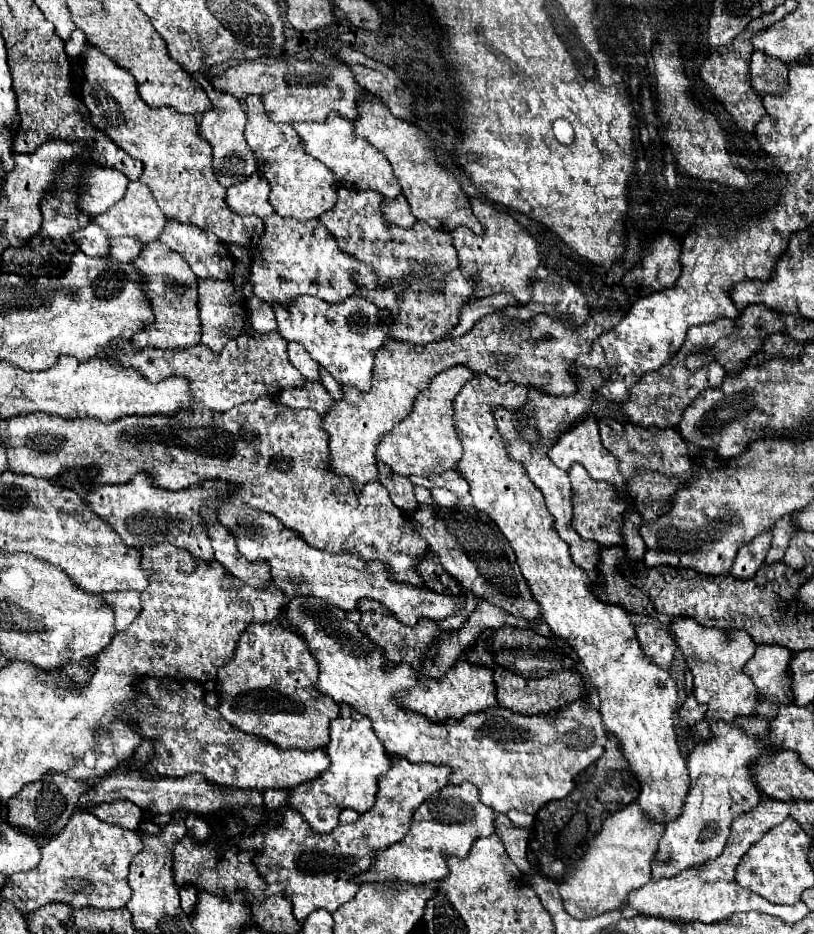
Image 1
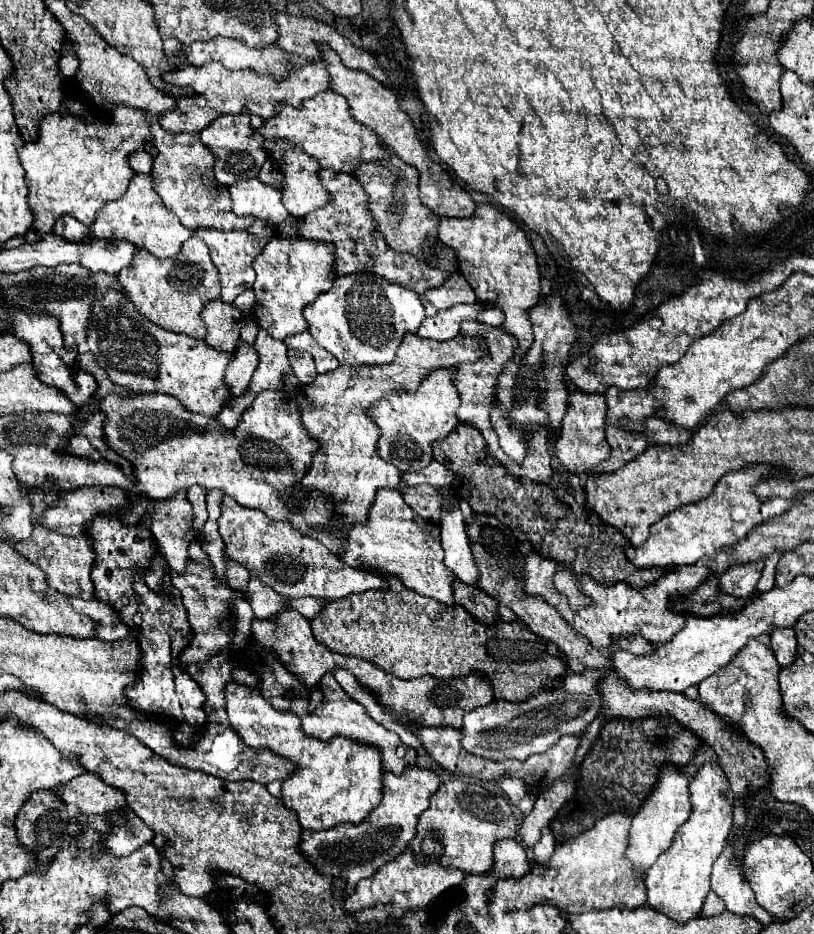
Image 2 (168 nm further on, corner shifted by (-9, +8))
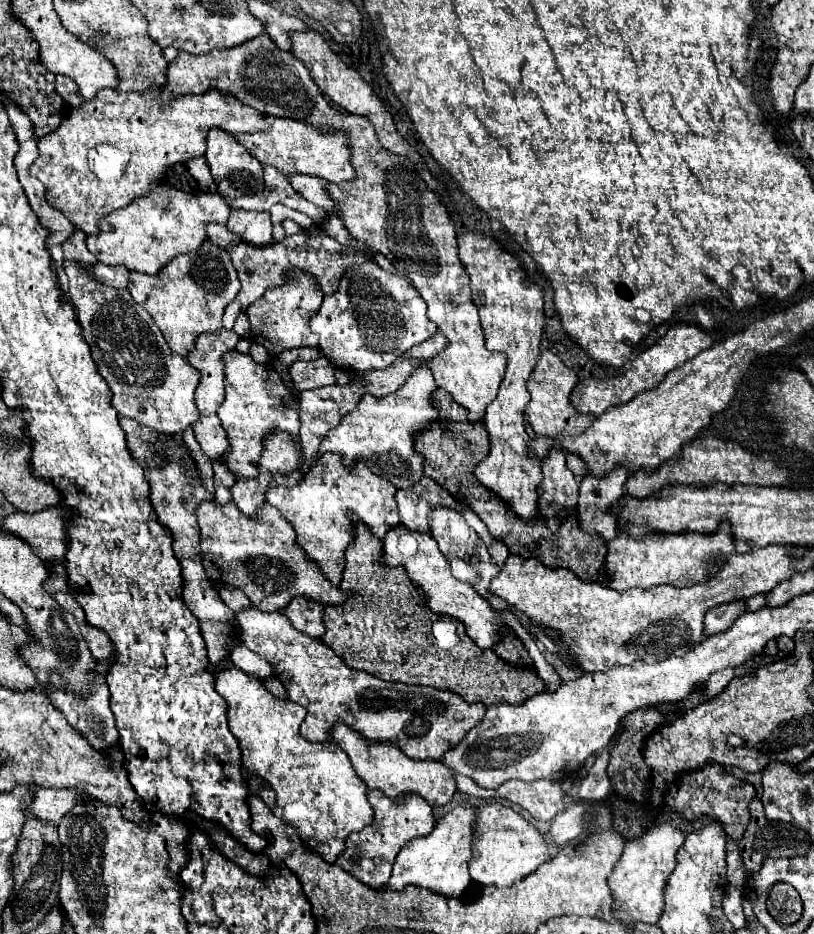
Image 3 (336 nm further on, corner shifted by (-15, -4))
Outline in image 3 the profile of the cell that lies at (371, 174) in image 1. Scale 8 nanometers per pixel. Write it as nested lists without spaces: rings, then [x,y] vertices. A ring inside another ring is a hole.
[[[266,117],[270,127],[266,131],[248,135],[248,133],[238,133],[236,141],[244,145],[244,149],[256,157],[262,165],[272,165],[286,177],[292,177],[296,173],[304,175],[314,175],[320,179],[326,179],[330,183],[342,183],[350,181],[354,177],[352,165],[348,165],[348,141],[340,137],[340,133],[334,133],[332,137],[324,137],[322,133],[316,133],[310,125],[296,123],[292,119],[276,119],[276,117]]]

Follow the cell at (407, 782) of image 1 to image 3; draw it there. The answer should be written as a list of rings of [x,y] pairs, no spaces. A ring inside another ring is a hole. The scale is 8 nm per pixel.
[[[368,791],[368,803],[374,809],[374,821],[364,827],[358,833],[352,833],[346,841],[346,849],[340,853],[340,857],[336,859],[336,863],[352,873],[354,877],[358,877],[360,881],[364,881],[364,885],[372,887],[372,889],[380,889],[388,883],[390,875],[392,875],[392,863],[398,855],[398,851],[416,837],[426,837],[432,833],[434,829],[434,813],[432,807],[416,795],[408,795],[404,799],[404,803],[398,807],[394,801],[390,801],[384,793],[380,791]]]

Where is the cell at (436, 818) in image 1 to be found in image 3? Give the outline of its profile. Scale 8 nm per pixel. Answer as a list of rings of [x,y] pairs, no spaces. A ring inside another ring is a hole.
[[[500,803],[480,805],[478,821],[480,827],[474,833],[474,855],[470,861],[470,875],[476,883],[512,887],[522,877],[528,877],[532,871],[536,871],[542,863],[550,861],[544,835],[514,809]]]

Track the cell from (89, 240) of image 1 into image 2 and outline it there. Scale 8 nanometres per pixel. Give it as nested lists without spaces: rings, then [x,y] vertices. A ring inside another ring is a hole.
[[[66,215],[66,219],[70,219],[70,221],[56,221],[56,225],[54,225],[56,235],[62,235],[62,237],[76,241],[76,243],[86,241],[90,237],[90,229],[86,225],[82,225],[78,219],[74,219],[70,215]]]

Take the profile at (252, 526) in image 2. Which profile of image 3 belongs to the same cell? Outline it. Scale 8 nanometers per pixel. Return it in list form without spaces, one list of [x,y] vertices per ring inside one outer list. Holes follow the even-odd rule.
[[[210,499],[196,507],[196,517],[200,525],[202,565],[208,579],[218,585],[230,583],[238,587],[256,609],[264,613],[282,611],[284,605],[300,593],[324,603],[340,603],[344,599],[340,589],[328,585],[328,581],[316,573],[316,565],[304,561],[302,549],[296,549],[296,533],[292,525],[276,507],[264,503],[256,509],[254,517],[248,517],[240,513],[234,501],[218,503],[216,499]]]

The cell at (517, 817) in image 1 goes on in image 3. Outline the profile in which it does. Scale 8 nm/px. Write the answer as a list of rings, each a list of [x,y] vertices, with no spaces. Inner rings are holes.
[[[452,773],[456,777],[458,789],[474,799],[492,799],[502,797],[520,807],[524,807],[536,821],[550,821],[558,813],[566,809],[564,791],[560,781],[534,781],[534,783],[520,783],[520,781],[506,781],[500,789],[480,789],[468,777]]]

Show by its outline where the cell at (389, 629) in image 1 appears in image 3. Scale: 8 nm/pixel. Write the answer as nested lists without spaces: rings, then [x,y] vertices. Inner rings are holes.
[[[348,515],[354,527],[354,539],[346,549],[346,569],[344,569],[344,577],[340,583],[342,591],[352,591],[352,595],[340,603],[340,605],[326,605],[324,611],[324,625],[326,625],[326,635],[322,637],[322,641],[352,669],[358,671],[366,671],[378,679],[384,681],[398,681],[398,683],[406,683],[406,685],[426,685],[426,687],[434,687],[434,689],[446,689],[446,691],[454,691],[458,693],[464,701],[468,703],[482,703],[484,707],[488,705],[496,705],[500,701],[508,701],[508,703],[524,703],[526,699],[530,699],[532,695],[546,691],[544,681],[536,675],[536,671],[532,669],[516,669],[512,665],[508,665],[506,661],[502,661],[492,649],[482,651],[464,631],[464,625],[454,621],[458,629],[458,645],[454,645],[452,649],[440,649],[436,645],[436,639],[432,635],[432,623],[438,621],[436,613],[432,613],[424,601],[422,601],[422,593],[420,587],[412,587],[410,583],[414,583],[404,567],[390,567],[384,561],[384,553],[382,553],[382,541],[370,533],[370,529],[360,521],[358,515]]]

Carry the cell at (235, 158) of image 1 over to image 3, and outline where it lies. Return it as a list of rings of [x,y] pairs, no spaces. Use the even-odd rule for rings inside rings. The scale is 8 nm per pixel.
[[[212,129],[208,133],[208,149],[206,149],[206,163],[210,167],[210,173],[216,181],[218,193],[222,197],[244,197],[244,195],[256,195],[264,189],[264,179],[262,179],[262,165],[256,161],[248,151],[230,135],[224,133],[222,129]]]

